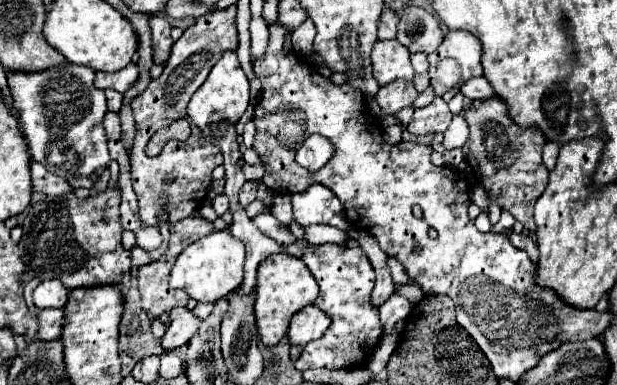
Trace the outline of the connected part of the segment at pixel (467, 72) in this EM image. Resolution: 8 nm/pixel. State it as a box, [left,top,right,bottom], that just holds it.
[428,31,482,83]

